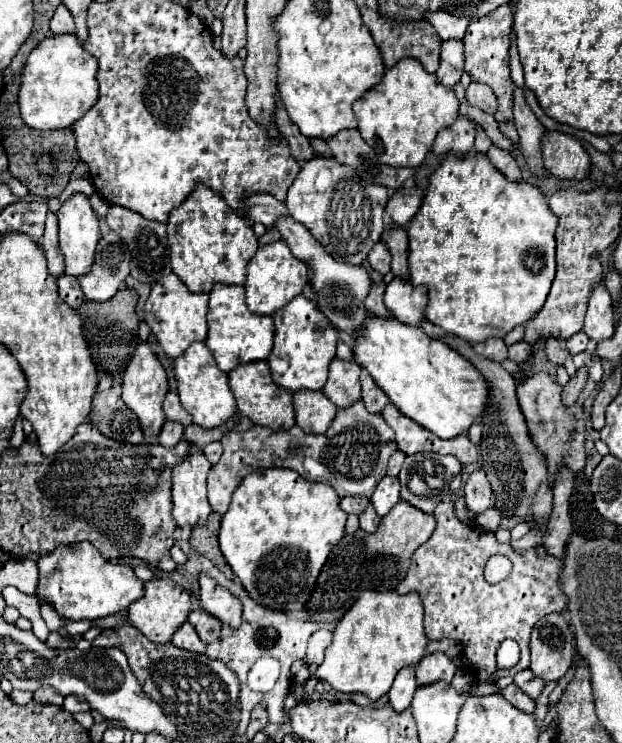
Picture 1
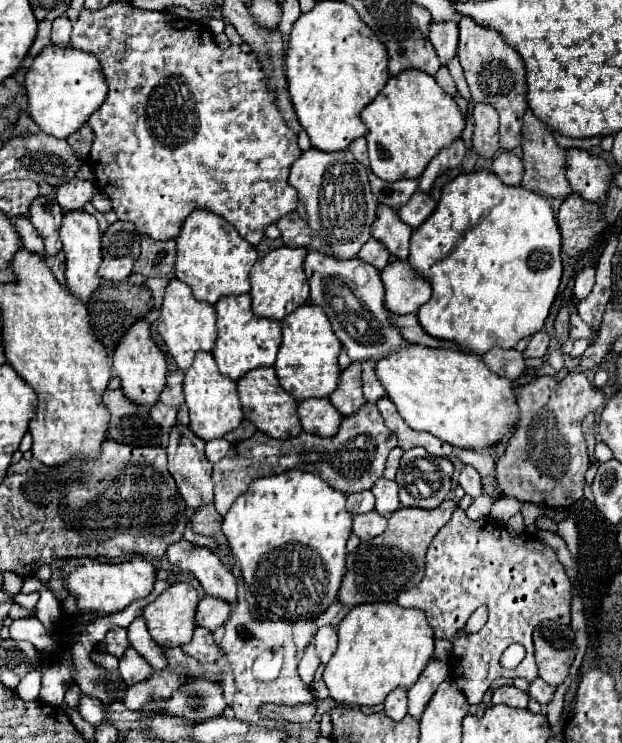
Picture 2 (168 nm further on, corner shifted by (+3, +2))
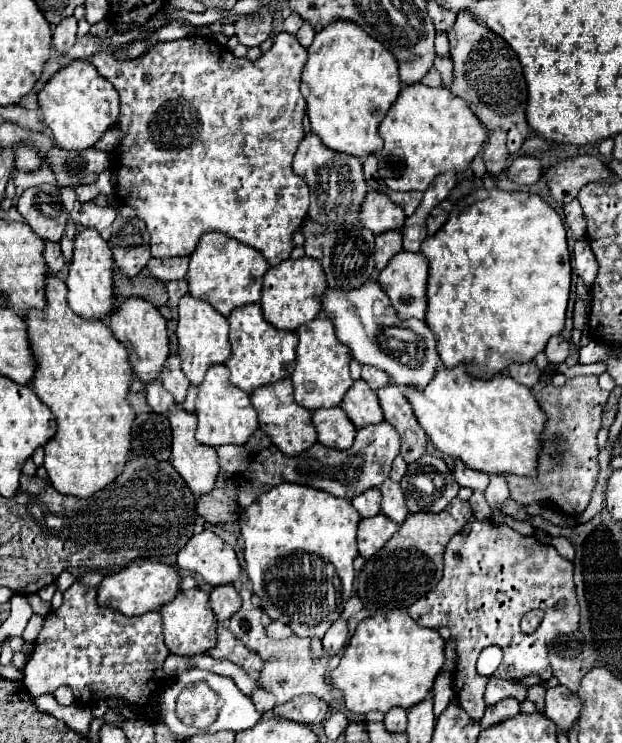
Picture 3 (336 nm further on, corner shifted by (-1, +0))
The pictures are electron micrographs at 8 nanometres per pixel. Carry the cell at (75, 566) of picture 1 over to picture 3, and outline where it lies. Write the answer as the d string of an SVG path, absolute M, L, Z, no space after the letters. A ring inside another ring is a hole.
M135 560L121 572L107 576L97 588L97 598L99 604L111 606L113 610L119 610L125 616L141 616L171 602L177 596L179 586L181 586L181 576L173 566L155 560Z

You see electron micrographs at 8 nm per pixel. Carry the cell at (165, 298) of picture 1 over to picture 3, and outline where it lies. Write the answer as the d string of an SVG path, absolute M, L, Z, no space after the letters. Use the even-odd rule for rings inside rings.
M185 294L179 300L179 326L177 326L177 338L179 338L179 358L181 368L189 382L193 386L199 386L207 374L207 370L213 364L223 364L231 356L229 346L229 322L223 318L213 306L207 302L201 302L189 294Z

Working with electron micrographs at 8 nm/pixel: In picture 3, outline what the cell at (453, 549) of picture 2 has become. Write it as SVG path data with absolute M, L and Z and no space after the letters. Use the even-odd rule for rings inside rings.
M491 520L487 522L473 522L471 532L467 536L455 534L445 550L445 570L441 582L427 592L419 602L415 602L409 608L411 618L425 628L439 628L447 626L451 630L451 636L457 640L457 670L453 678L453 688L459 700L459 706L469 714L471 720L481 720L483 712L487 708L483 694L485 686L489 682L489 676L481 676L475 670L479 652L489 646L497 644L503 650L503 662L495 670L493 678L505 678L505 680L519 680L523 676L529 676L531 672L537 672L543 680L551 678L551 666L547 658L547 646L561 634L571 634L579 626L579 604L575 596L575 584L573 584L573 564L559 556L559 552L553 546L539 546L531 536L521 536L509 526L493 526ZM563 602L563 606L561 606ZM535 610L545 610L545 618L541 626L533 634L521 632L521 618ZM507 664L513 664L513 672L509 674L505 670Z

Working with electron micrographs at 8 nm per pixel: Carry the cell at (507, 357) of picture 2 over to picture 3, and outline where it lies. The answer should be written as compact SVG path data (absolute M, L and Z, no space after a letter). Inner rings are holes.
M531 362L531 364L521 364L521 366L511 366L511 370L507 372L515 382L527 386L527 388L533 388L537 382L539 382L539 376L541 376L541 370Z

